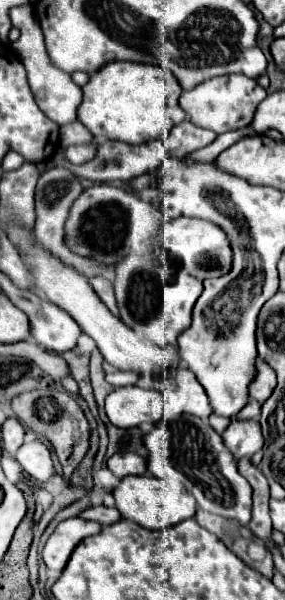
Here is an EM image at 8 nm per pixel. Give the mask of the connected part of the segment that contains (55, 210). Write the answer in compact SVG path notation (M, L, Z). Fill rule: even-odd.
M52 167L50 171L44 171L36 185L36 223L34 223L34 237L38 243L54 253L58 259L70 263L74 269L82 271L84 275L102 275L106 267L98 267L98 263L90 263L90 259L82 259L80 255L70 255L66 251L66 245L62 243L62 223L66 221L66 211L70 209L70 203L78 197L78 191L82 191L80 181L64 167Z

